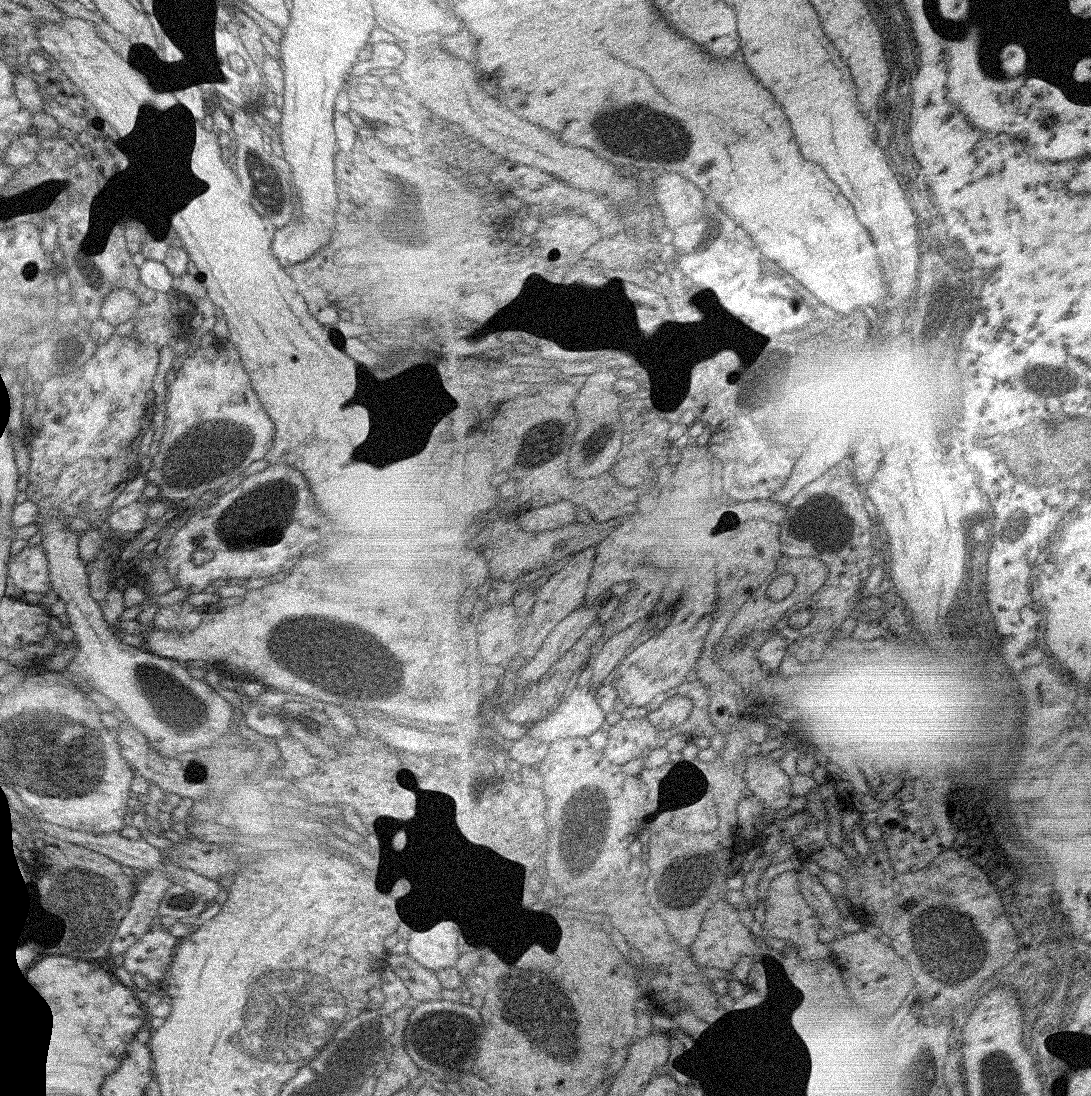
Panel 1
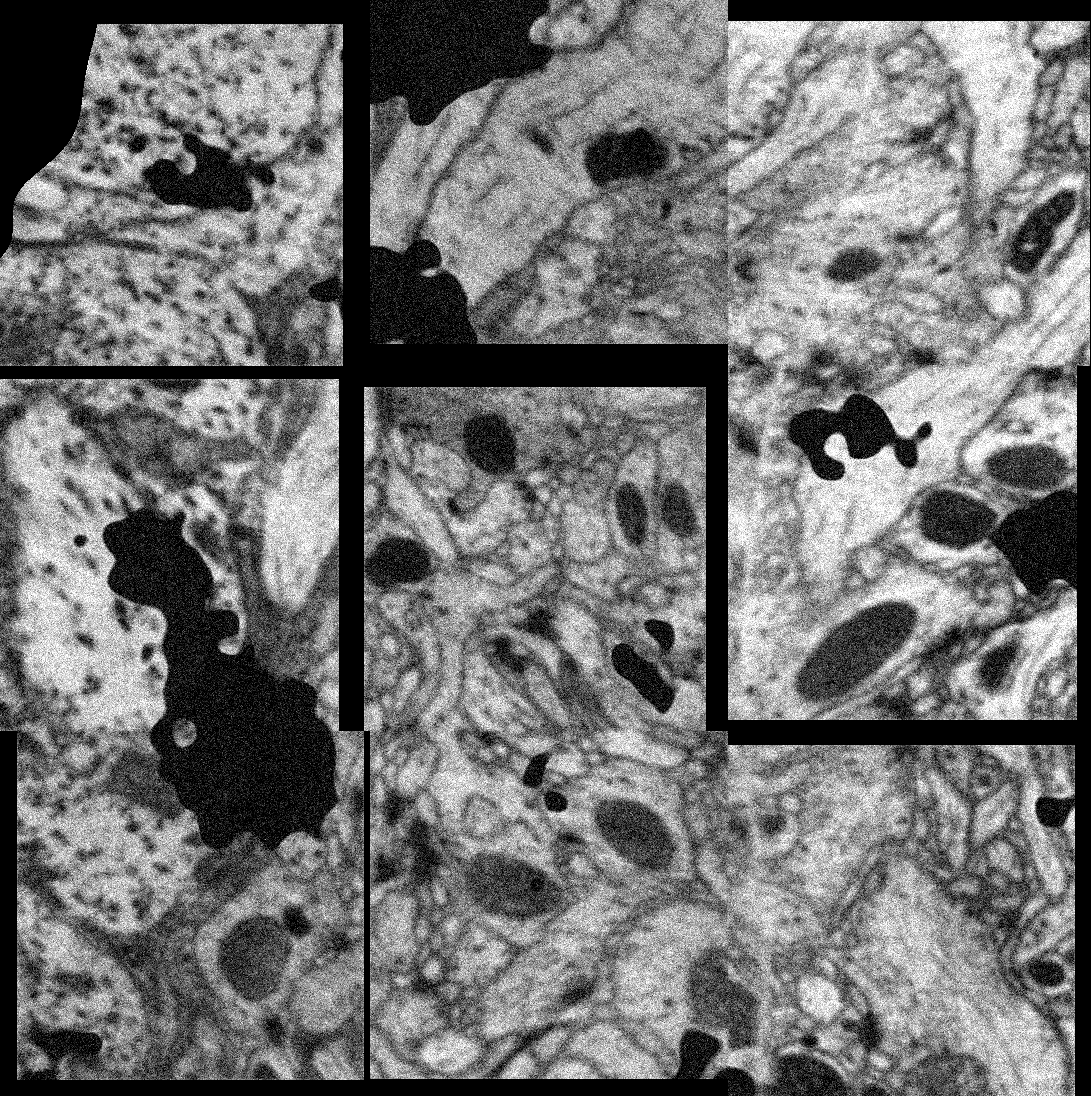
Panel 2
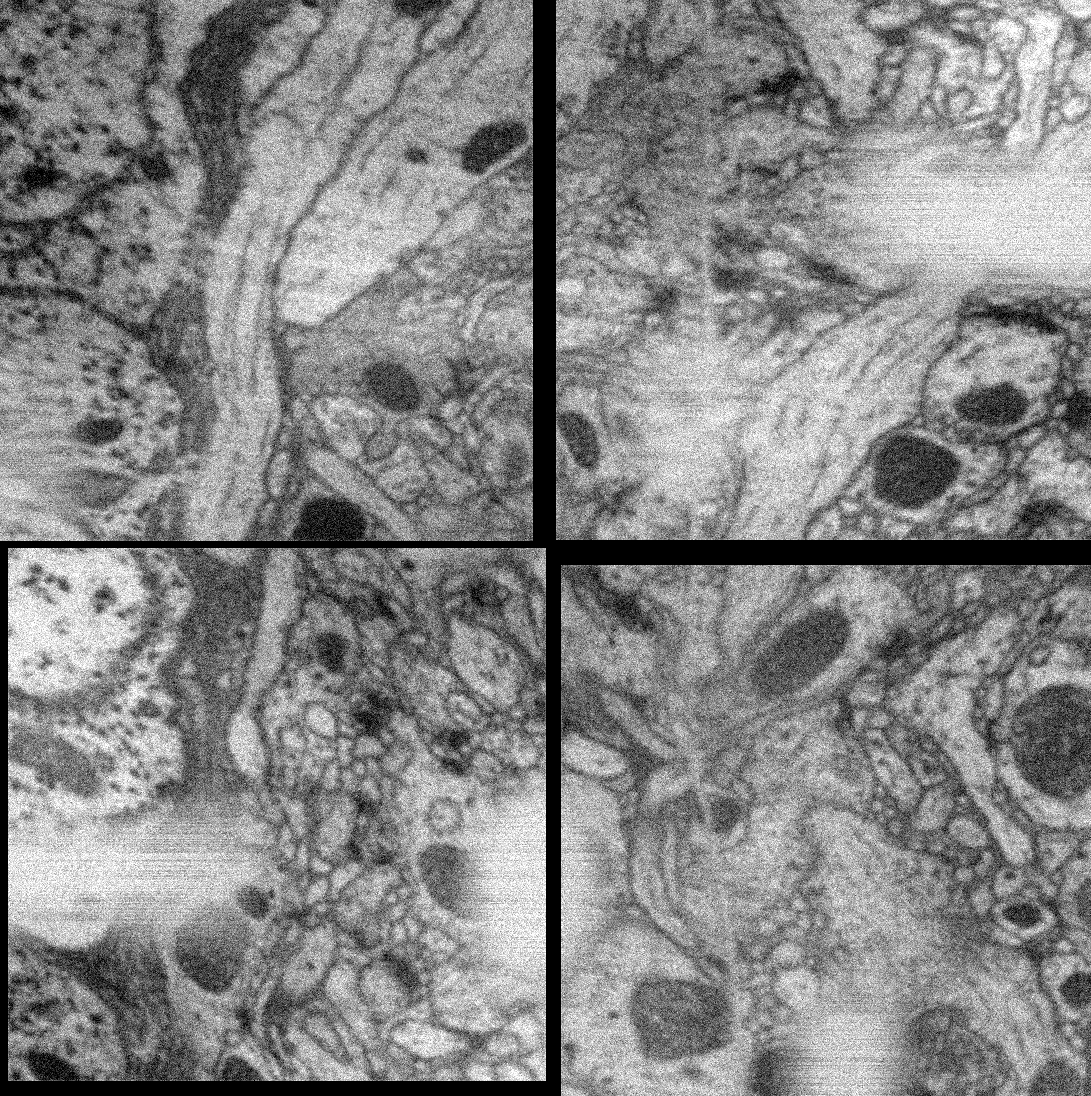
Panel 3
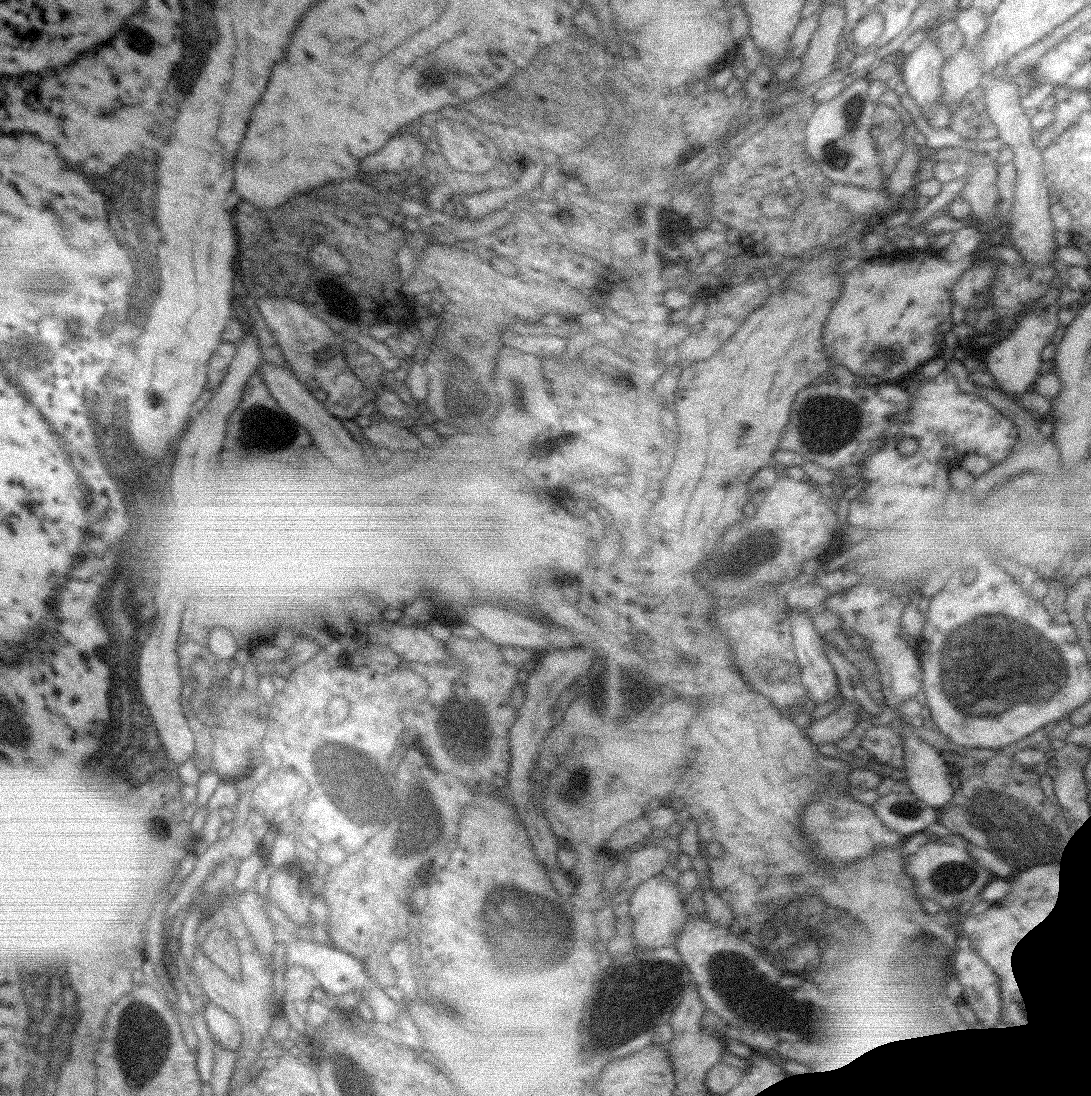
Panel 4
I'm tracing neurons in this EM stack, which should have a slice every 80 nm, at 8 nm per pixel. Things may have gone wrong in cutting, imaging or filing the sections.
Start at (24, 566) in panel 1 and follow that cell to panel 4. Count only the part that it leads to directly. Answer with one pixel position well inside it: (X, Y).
(948, 427)

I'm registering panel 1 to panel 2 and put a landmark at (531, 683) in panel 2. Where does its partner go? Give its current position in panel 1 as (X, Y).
(637, 628)

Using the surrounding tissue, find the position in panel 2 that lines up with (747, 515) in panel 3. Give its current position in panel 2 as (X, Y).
(800, 561)

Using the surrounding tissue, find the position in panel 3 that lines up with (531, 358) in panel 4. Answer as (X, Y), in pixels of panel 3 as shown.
(593, 396)

